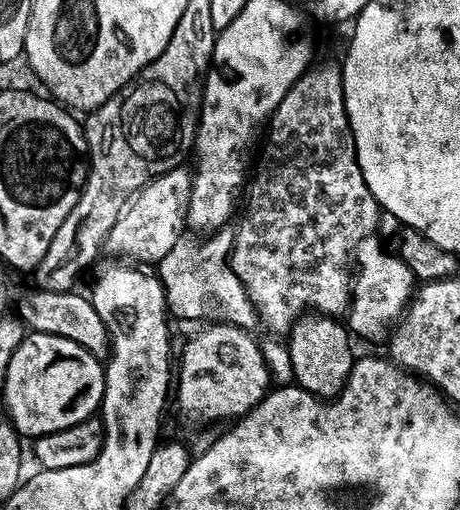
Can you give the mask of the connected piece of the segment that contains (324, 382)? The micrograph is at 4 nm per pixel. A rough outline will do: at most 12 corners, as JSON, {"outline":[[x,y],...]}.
{"outline":[[306,312],[287,335],[292,381],[332,400],[355,361],[346,325]]}

